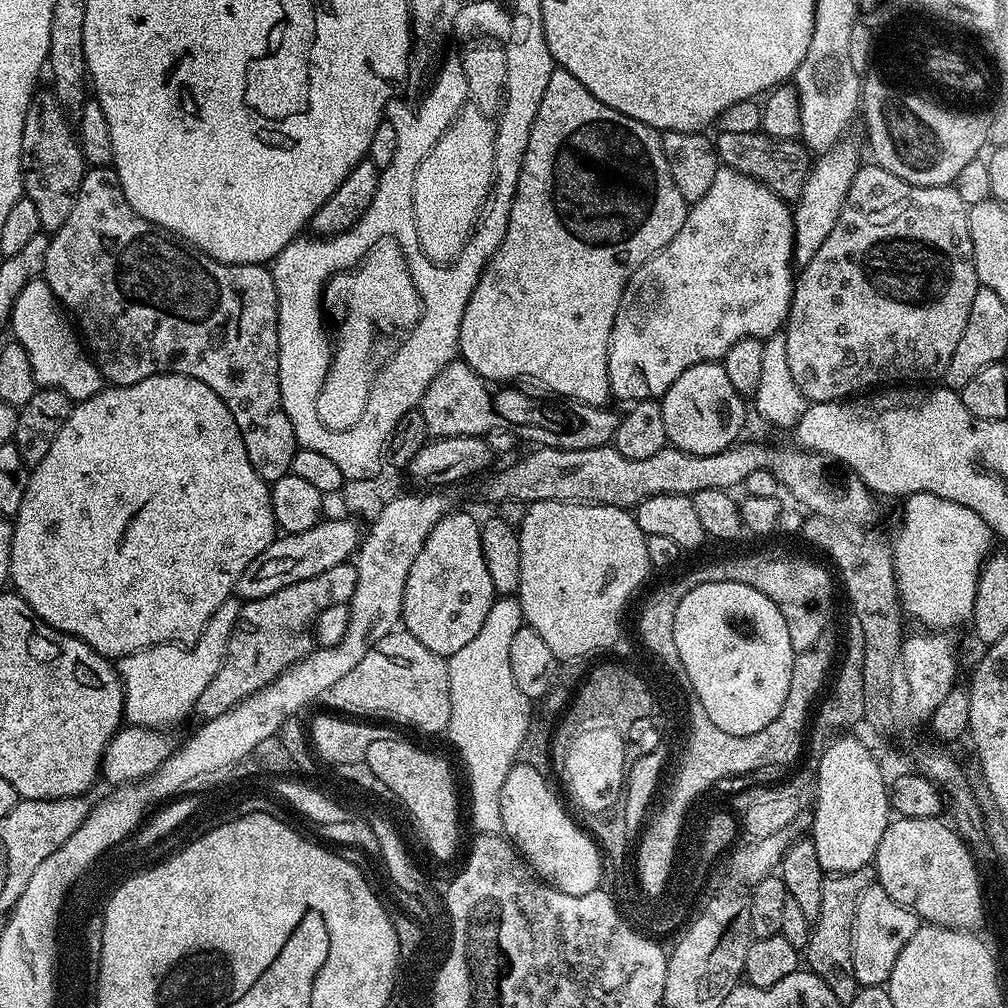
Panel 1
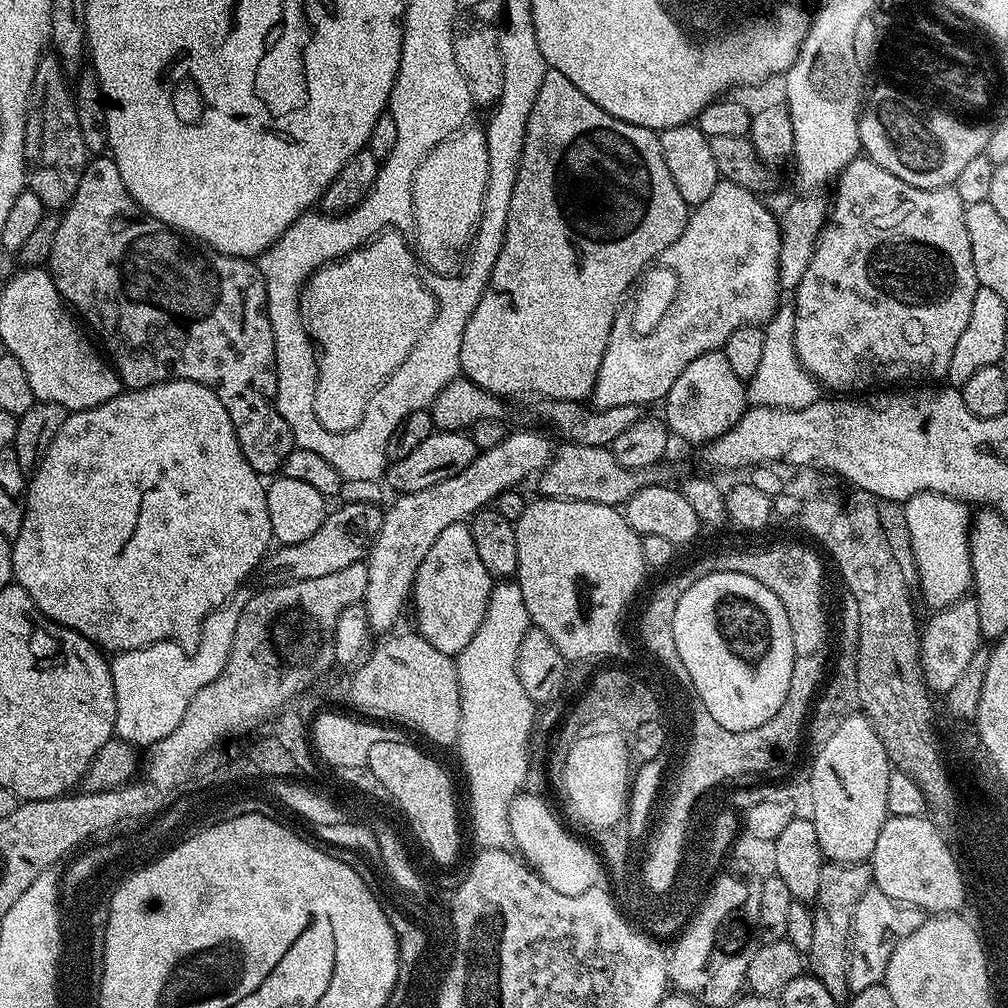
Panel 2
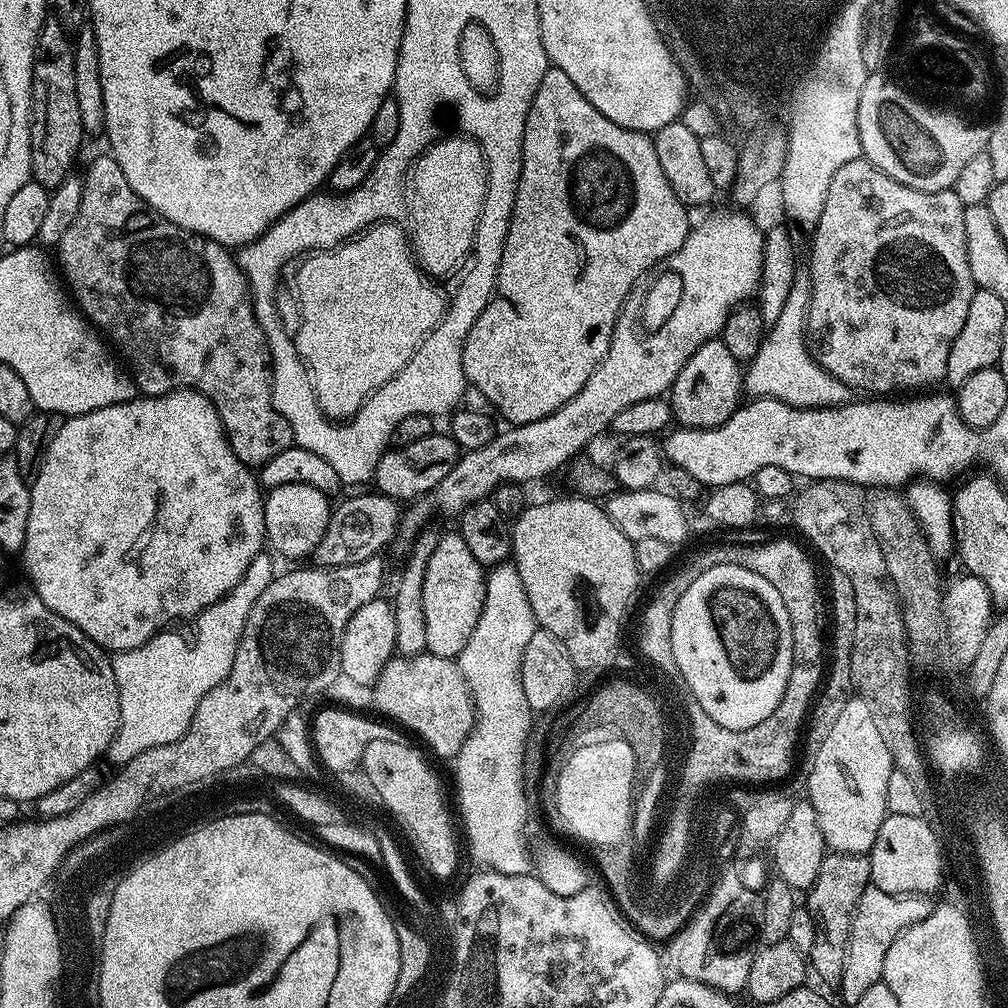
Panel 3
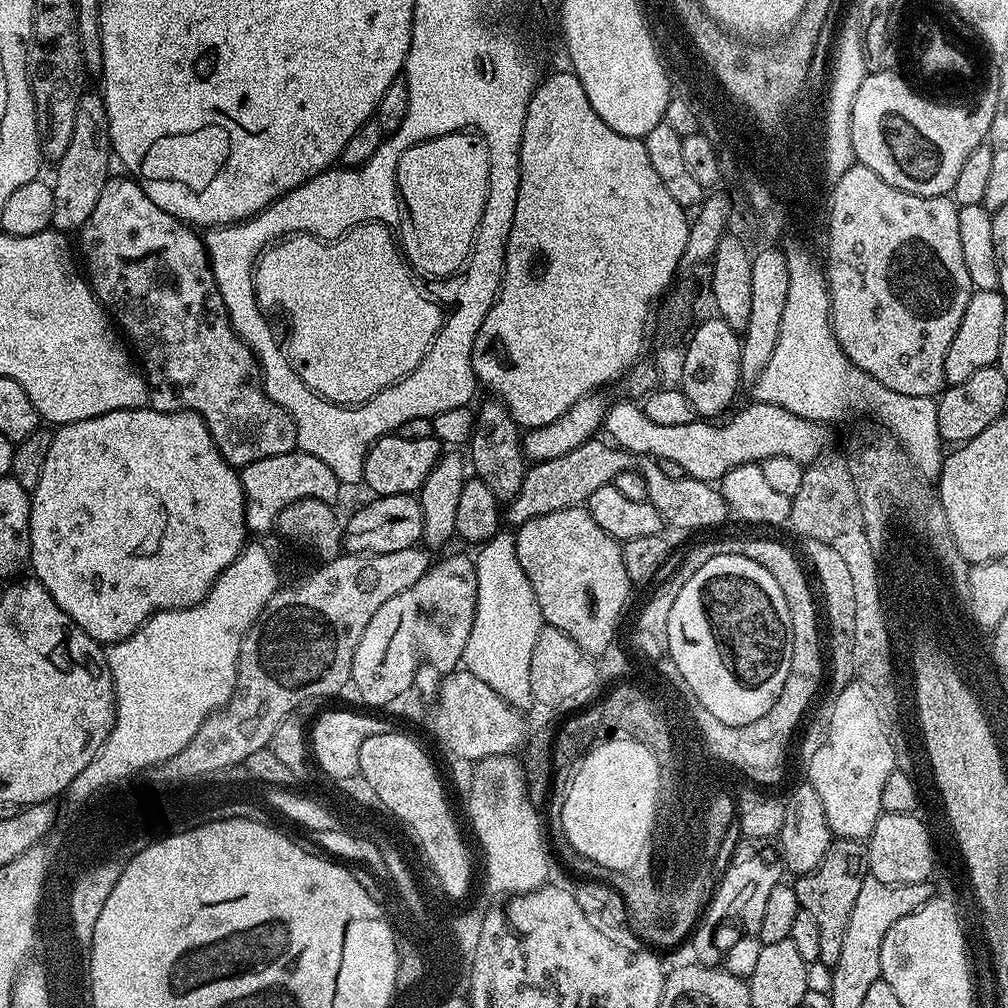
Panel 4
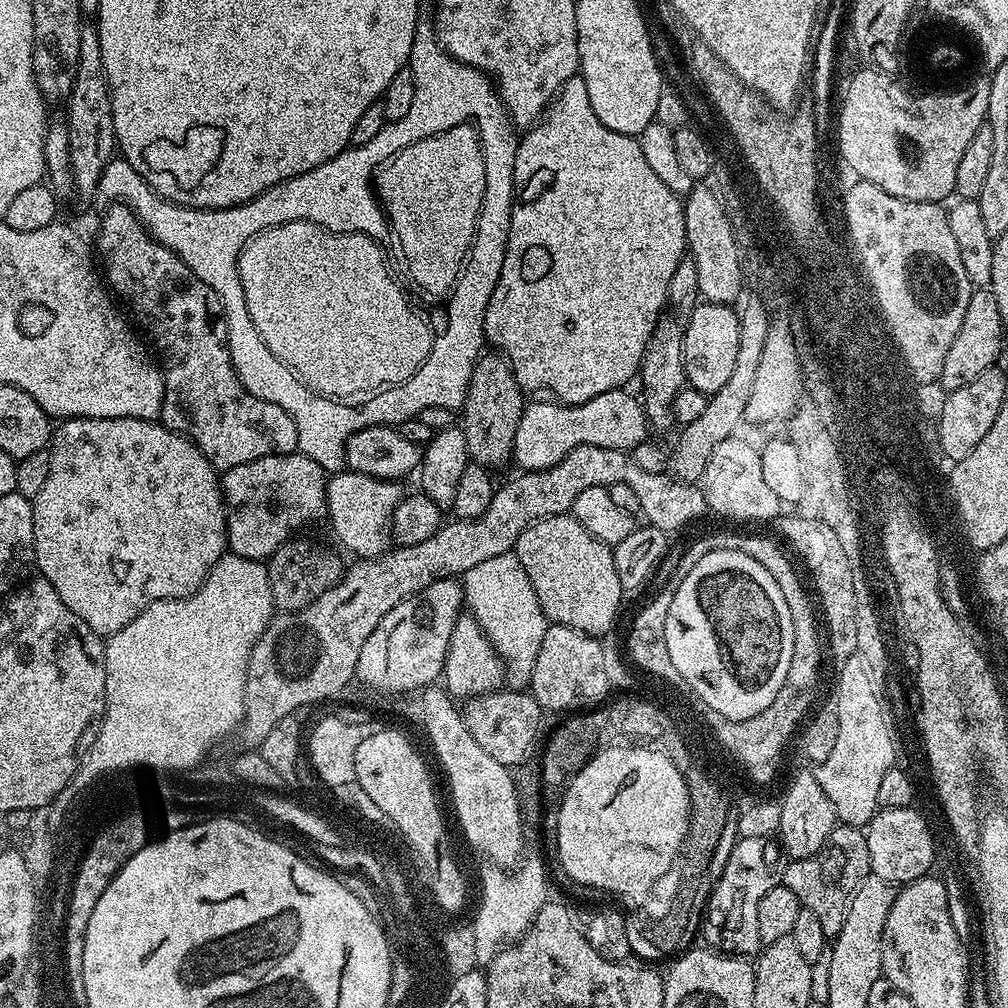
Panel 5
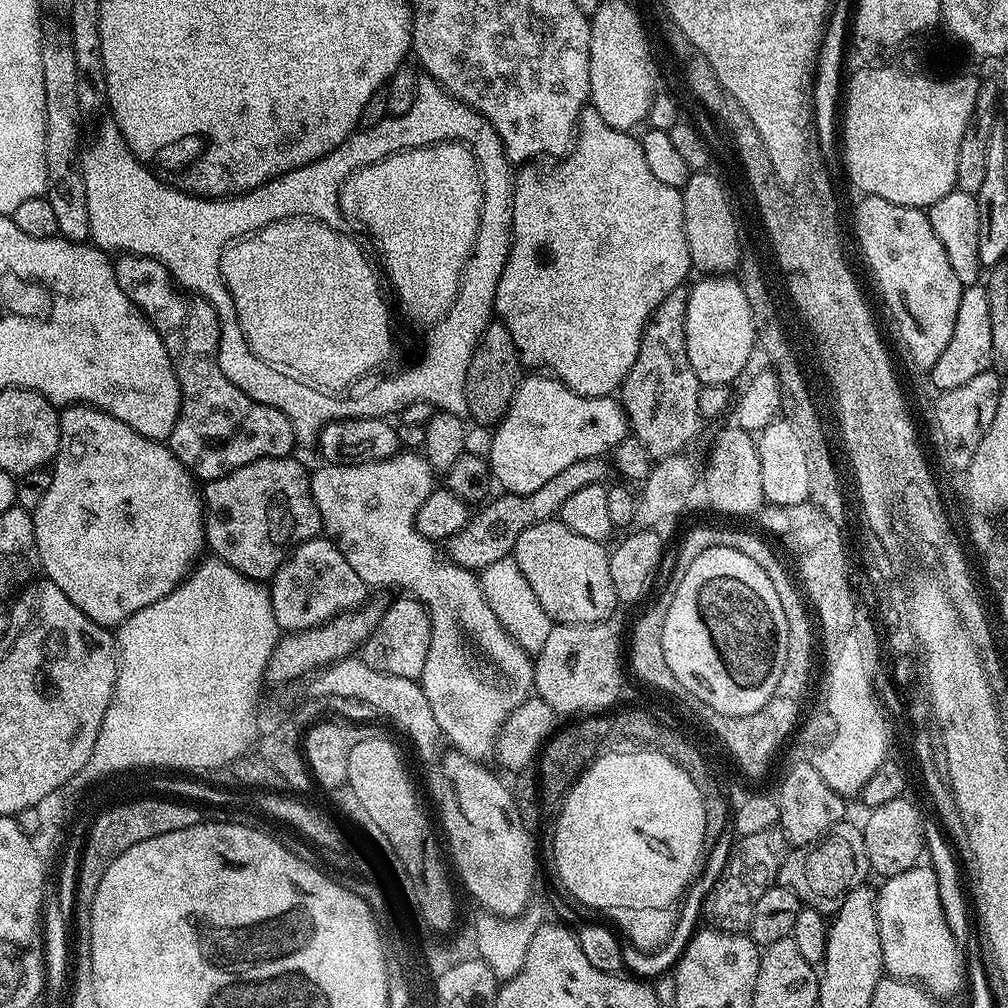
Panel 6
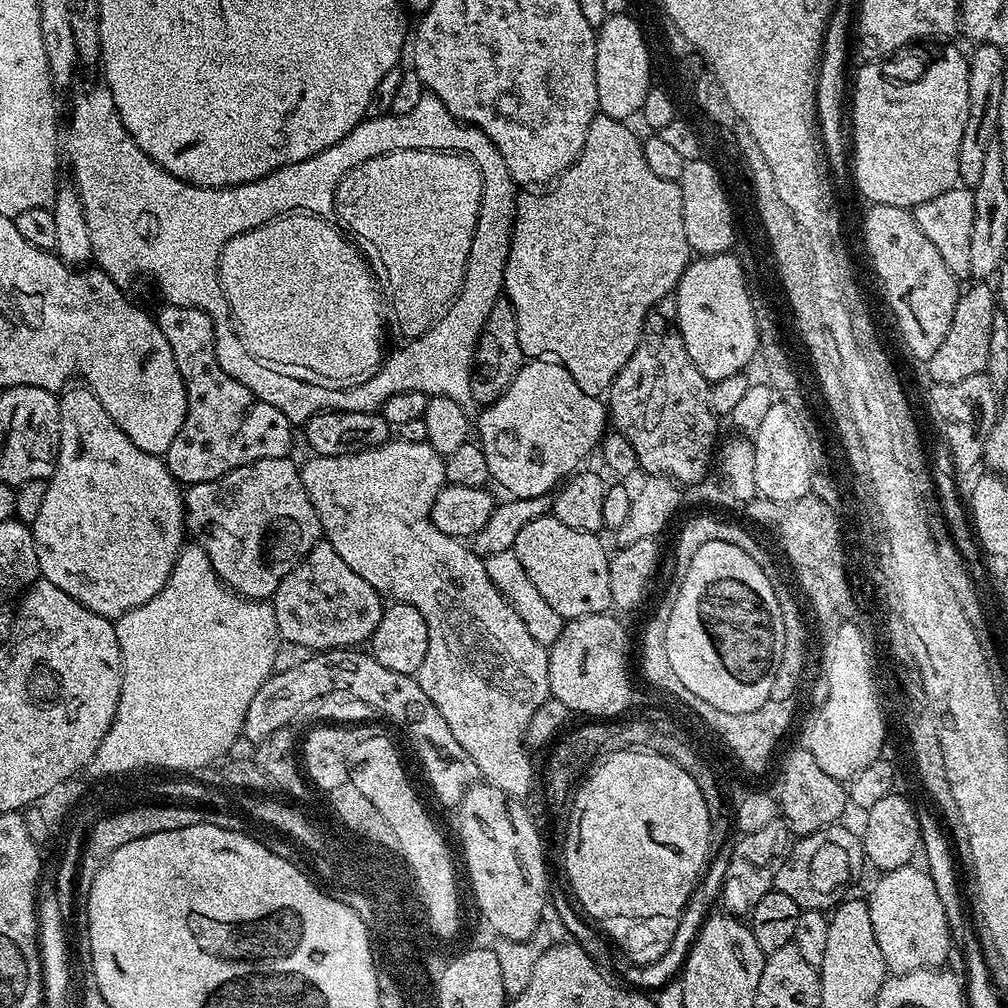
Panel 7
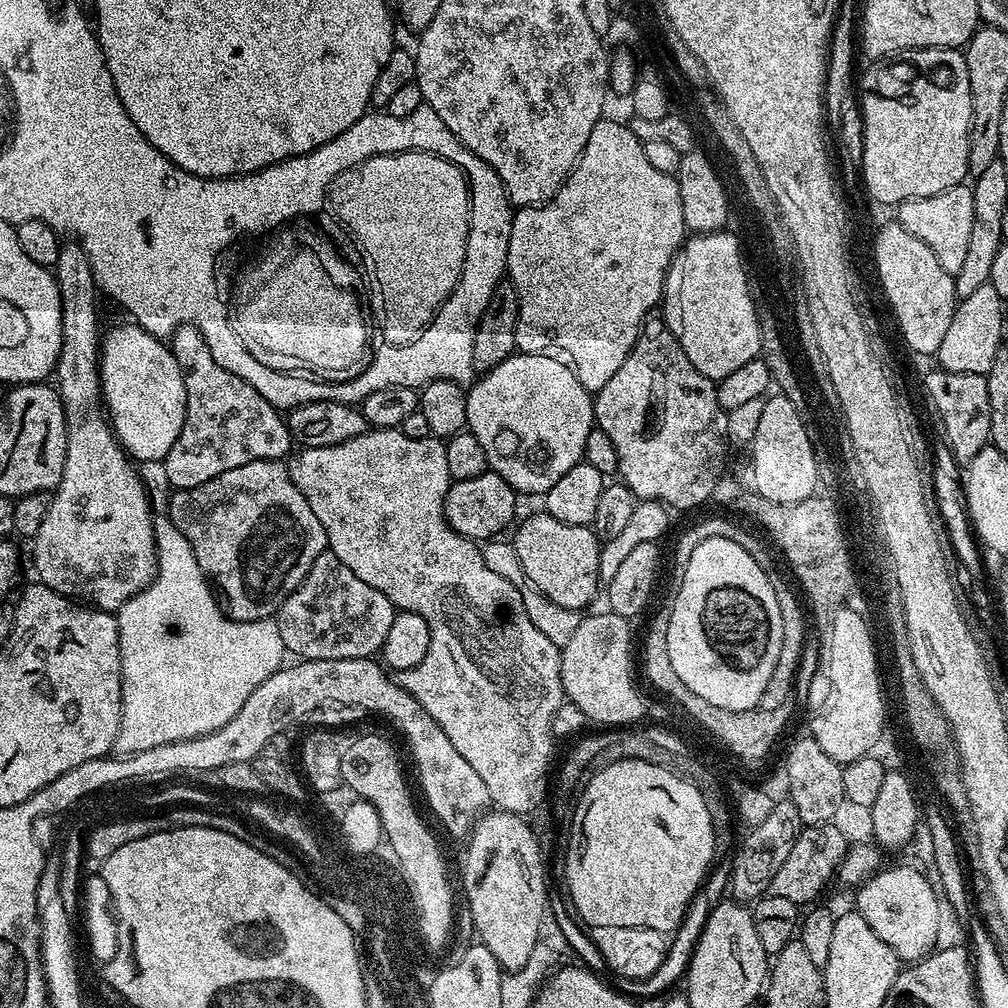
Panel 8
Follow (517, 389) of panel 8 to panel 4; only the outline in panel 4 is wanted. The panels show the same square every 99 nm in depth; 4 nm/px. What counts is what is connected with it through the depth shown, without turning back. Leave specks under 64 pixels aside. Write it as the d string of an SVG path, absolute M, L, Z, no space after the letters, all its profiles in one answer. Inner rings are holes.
M624 400L605 411L602 428L605 433L608 431L607 439L617 448L625 448L637 458L674 462L682 466L685 477L709 482L720 482L732 468L766 458L785 456L807 466L825 455L828 432L823 423L790 414L790 410L782 410L782 406L751 403L737 416L729 415L729 420L718 428L716 423L700 418L691 420L686 426L658 426L658 422L646 418L639 403Z

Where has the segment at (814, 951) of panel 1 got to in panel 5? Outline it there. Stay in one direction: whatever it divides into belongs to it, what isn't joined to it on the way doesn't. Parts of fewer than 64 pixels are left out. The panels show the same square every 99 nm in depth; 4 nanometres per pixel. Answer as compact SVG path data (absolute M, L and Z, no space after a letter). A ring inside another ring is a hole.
M837 823L818 854L810 854L810 858L788 860L783 865L782 882L790 890L794 890L802 908L815 914L823 932L829 938L834 938L846 922L848 907L858 886L869 876L871 870L870 846L865 829Z

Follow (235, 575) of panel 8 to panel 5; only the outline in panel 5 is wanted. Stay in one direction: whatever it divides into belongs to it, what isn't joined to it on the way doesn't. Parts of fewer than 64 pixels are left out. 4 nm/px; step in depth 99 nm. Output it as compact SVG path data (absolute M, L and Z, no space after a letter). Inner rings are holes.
M294 451L289 456L267 456L266 458L258 458L254 462L242 462L242 466L234 466L229 472L223 473L222 491L224 493L224 507L228 517L228 543L231 555L241 556L242 558L250 558L251 560L267 561L268 557L274 554L274 550L278 550L278 546L282 546L287 540L293 539L297 535L296 532L303 524L312 524L315 520L323 521L328 515L328 476L324 468L318 466L318 462L314 462L310 458L301 456L299 451Z

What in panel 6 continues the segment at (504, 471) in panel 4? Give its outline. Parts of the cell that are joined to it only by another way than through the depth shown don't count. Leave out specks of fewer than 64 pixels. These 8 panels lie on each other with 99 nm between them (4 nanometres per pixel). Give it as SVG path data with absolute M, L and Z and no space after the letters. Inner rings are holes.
M490 322L476 343L474 354L470 358L470 366L466 370L466 402L468 416L480 424L495 426L506 414L508 404L514 398L516 386L522 379L522 361L520 351L514 346L514 338L510 338L510 330L499 322Z

